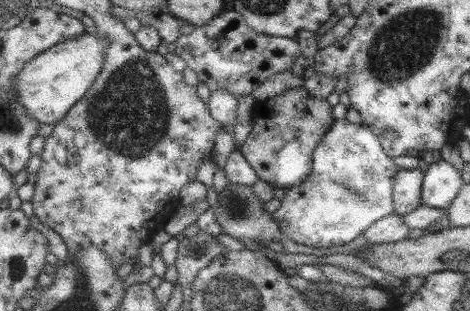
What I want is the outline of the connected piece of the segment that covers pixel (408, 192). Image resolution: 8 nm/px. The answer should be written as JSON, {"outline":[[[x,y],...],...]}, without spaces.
{"outline":[[[401,168],[393,176],[394,213],[399,216],[406,215],[421,206],[420,192],[424,176],[425,171],[419,168],[413,170]]]}

